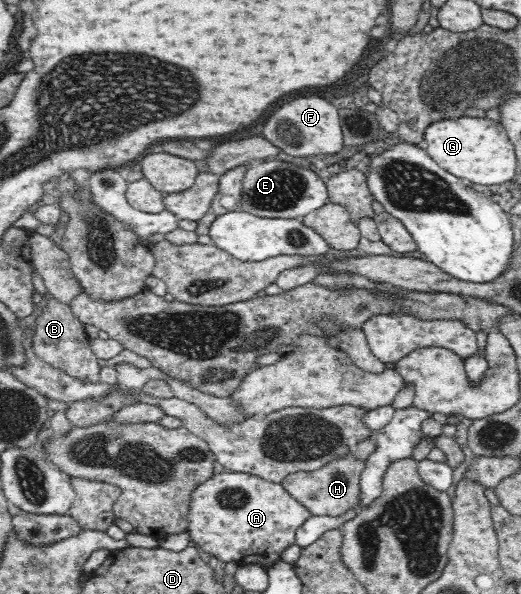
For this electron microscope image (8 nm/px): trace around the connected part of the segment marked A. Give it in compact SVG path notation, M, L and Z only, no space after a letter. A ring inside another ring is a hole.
M225 469L215 472L191 493L186 529L190 541L233 567L272 565L279 560L283 549L294 542L295 529L310 517L308 508L284 488L283 483L273 483L250 473Z

